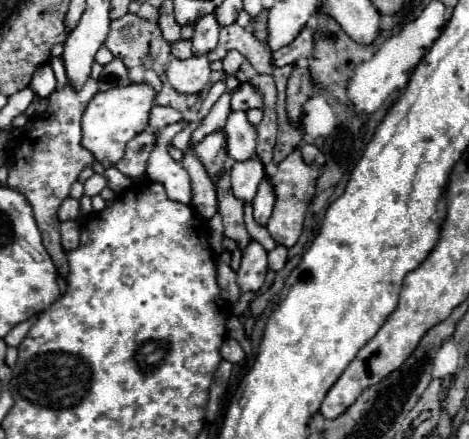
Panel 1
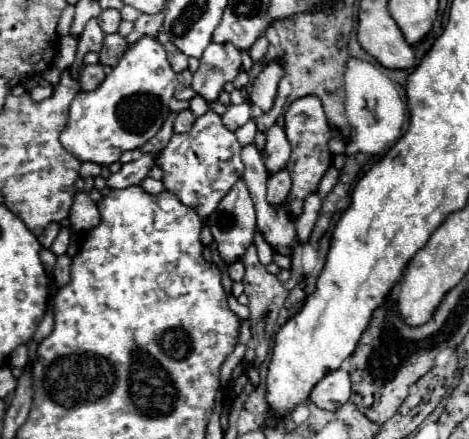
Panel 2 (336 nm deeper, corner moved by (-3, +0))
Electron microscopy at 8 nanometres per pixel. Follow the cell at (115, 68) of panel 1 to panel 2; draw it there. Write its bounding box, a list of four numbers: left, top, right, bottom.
[80,64,106,90]

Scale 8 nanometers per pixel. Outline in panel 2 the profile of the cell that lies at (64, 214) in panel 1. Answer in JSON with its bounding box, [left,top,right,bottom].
[38,224,60,248]

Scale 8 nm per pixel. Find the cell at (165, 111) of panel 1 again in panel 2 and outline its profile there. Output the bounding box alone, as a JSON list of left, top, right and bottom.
[174,110,194,132]

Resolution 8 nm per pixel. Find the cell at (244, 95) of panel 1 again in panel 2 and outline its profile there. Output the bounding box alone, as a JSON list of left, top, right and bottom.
[222,102,252,132]

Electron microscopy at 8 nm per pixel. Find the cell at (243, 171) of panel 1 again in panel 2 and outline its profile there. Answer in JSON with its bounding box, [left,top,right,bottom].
[208,180,256,266]

